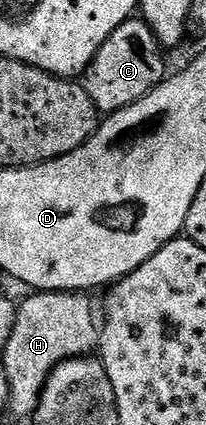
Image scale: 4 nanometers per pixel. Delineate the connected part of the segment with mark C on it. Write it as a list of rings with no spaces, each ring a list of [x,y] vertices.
[[[132,18],[117,26],[113,34],[97,50],[91,65],[82,73],[83,88],[93,98],[100,113],[110,114],[148,96],[168,75],[163,65],[164,49],[142,18]]]

